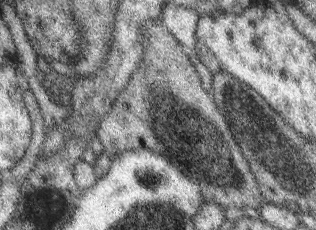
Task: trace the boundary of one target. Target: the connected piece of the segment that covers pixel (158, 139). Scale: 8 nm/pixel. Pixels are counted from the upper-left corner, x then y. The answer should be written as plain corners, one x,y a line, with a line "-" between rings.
159,18
145,19
142,26
141,58
137,68
131,73
125,88
122,88
96,126
95,135
103,146
107,157
119,155
126,150
145,148
163,156
173,167
181,170
185,176
197,182
201,189
201,201
214,203
221,209
234,208
237,211
245,207
258,209
264,203
259,193
249,165
241,154
227,123
212,96
205,92
194,66
189,62
181,45
163,28

